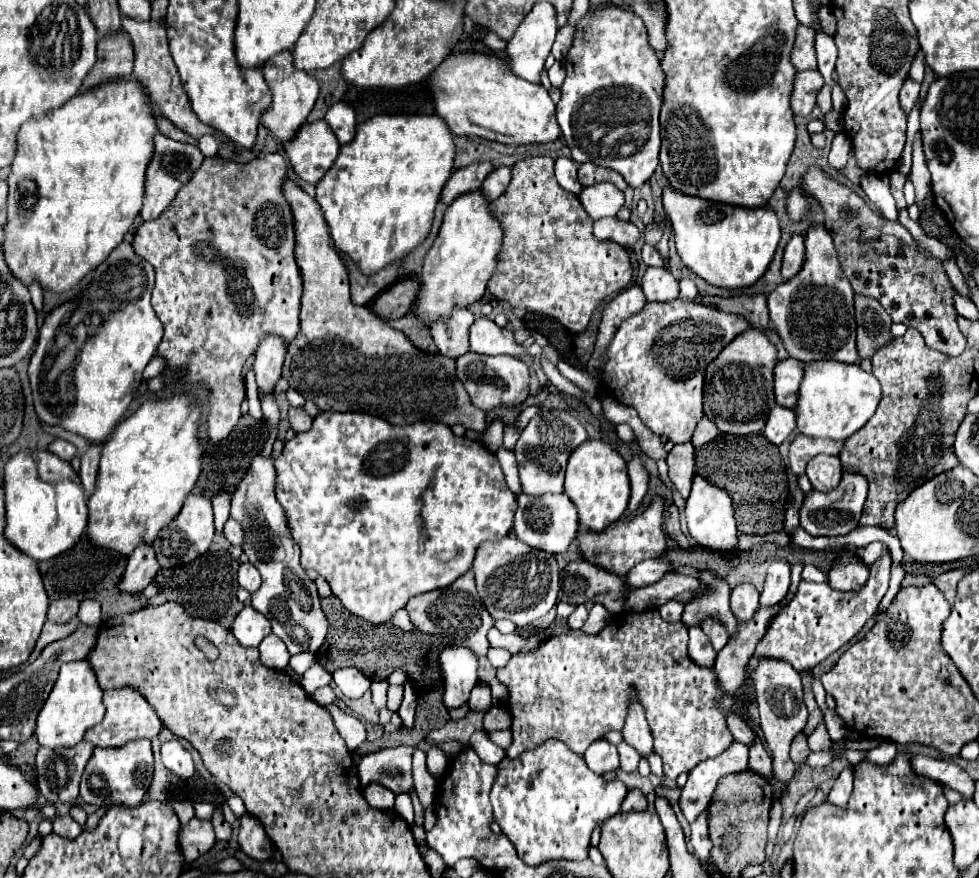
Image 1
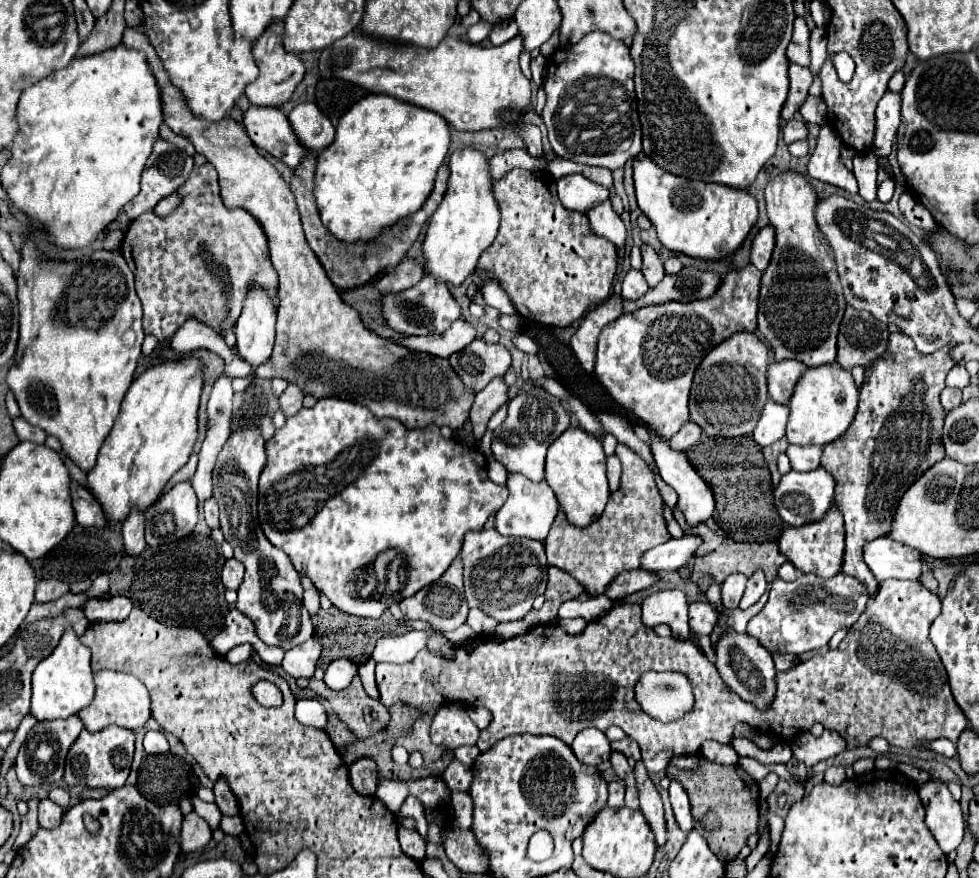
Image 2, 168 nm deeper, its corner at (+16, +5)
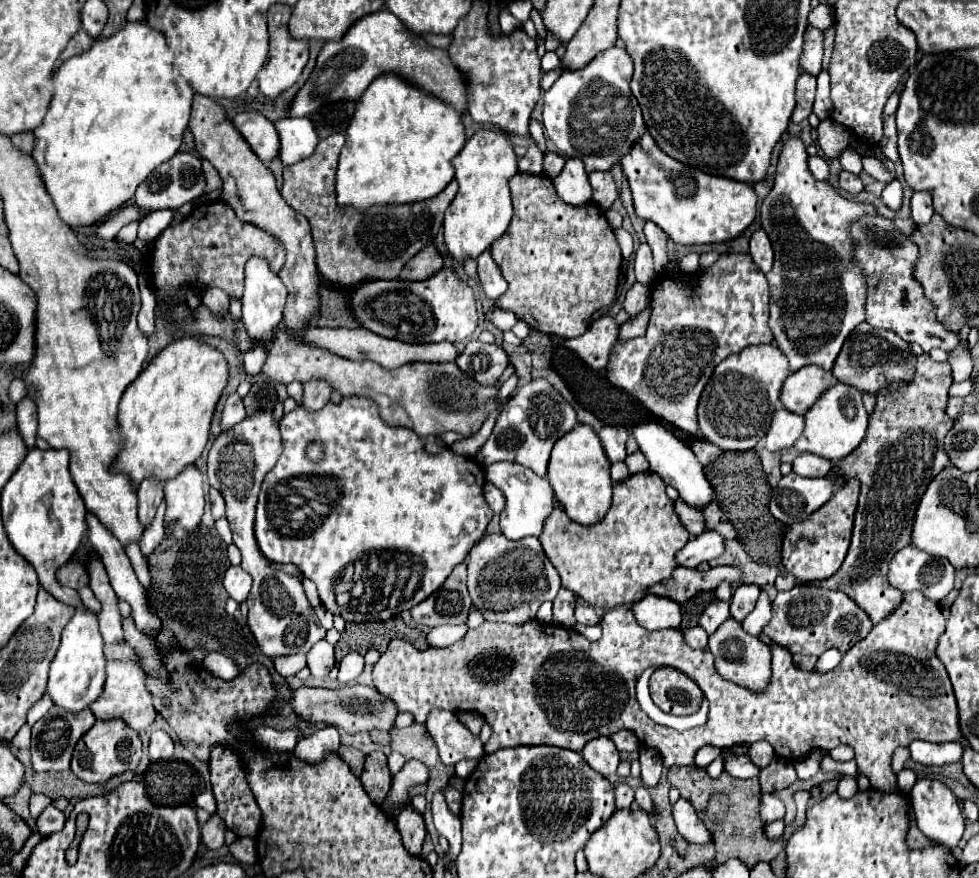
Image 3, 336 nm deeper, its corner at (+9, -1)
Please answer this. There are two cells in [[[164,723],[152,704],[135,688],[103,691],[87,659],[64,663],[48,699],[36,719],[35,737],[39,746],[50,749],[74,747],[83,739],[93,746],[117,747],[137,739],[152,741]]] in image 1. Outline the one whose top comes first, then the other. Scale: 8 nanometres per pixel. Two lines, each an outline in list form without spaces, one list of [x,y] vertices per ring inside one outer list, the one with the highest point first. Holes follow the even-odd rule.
[[[87,659],[64,663],[48,699],[36,719],[35,737],[39,746],[50,749],[74,747],[82,741],[88,729],[99,724],[105,716],[103,690]]]
[[[125,687],[103,691],[103,703],[106,707],[104,719],[88,729],[84,736],[84,739],[94,747],[117,747],[137,739],[152,741],[164,727],[164,723],[156,714],[156,709],[135,688]]]

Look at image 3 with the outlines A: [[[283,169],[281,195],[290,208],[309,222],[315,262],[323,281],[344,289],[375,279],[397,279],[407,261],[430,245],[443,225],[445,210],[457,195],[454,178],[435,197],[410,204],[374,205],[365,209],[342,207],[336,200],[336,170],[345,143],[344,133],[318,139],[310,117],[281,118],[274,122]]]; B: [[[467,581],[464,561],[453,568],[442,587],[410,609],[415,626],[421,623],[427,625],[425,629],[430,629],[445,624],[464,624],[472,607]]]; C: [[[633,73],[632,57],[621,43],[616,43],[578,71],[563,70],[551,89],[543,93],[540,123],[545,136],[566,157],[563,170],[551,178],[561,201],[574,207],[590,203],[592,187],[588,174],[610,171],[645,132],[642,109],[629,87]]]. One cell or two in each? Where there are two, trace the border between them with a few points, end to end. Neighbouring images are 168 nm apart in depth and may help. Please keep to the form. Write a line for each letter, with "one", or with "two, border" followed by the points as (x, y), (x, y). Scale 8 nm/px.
A: two, border (320, 140), (308, 156), (285, 166)
B: one
C: two, border (566, 158), (578, 158), (582, 162), (587, 174)

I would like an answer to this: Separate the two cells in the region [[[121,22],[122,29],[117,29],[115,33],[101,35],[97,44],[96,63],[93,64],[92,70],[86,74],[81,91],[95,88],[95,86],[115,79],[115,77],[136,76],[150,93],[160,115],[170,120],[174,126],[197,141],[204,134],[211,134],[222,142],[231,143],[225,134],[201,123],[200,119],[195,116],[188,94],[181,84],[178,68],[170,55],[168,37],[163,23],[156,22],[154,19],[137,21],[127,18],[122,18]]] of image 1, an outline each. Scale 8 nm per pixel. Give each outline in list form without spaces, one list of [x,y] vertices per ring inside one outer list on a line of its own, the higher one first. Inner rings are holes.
[[[122,18],[121,22],[122,29],[126,30],[132,39],[134,51],[133,76],[136,76],[138,81],[146,87],[160,115],[166,117],[174,126],[197,141],[204,134],[211,134],[222,142],[231,143],[231,140],[225,134],[201,123],[200,119],[195,116],[188,94],[186,94],[184,86],[181,84],[178,68],[170,55],[168,37],[163,23],[156,22],[154,19],[137,21],[127,18]]]
[[[124,29],[101,35],[97,44],[97,59],[83,80],[81,91],[90,90],[115,77],[133,75],[134,51],[132,39]]]

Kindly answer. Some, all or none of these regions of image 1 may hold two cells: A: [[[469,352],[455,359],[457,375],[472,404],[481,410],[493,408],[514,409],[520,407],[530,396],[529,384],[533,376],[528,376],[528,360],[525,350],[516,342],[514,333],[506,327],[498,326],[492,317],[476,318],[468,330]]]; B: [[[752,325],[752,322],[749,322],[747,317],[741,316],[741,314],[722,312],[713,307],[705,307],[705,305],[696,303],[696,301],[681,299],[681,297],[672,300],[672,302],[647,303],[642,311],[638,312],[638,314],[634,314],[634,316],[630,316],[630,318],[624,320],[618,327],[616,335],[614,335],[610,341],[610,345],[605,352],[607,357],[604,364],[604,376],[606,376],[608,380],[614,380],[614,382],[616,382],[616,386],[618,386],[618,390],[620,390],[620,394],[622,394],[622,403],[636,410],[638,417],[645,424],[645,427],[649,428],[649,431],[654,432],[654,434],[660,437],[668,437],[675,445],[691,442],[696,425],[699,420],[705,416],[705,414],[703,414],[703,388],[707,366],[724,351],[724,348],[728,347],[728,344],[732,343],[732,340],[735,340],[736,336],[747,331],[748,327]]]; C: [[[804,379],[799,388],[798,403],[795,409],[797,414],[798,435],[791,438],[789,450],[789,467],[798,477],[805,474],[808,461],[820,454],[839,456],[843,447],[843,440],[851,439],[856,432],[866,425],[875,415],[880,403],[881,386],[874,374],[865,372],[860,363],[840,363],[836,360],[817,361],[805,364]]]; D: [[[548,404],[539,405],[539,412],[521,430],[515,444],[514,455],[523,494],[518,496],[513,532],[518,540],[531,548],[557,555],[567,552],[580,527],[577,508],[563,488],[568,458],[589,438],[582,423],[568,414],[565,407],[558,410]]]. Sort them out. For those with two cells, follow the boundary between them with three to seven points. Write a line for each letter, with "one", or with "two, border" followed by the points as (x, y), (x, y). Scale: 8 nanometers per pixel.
A: two, border (469, 351), (483, 354), (505, 353), (523, 358)
B: one
C: two, border (799, 433), (813, 438), (828, 438), (842, 441)
D: two, border (563, 491), (558, 493), (542, 493), (540, 495), (523, 494)

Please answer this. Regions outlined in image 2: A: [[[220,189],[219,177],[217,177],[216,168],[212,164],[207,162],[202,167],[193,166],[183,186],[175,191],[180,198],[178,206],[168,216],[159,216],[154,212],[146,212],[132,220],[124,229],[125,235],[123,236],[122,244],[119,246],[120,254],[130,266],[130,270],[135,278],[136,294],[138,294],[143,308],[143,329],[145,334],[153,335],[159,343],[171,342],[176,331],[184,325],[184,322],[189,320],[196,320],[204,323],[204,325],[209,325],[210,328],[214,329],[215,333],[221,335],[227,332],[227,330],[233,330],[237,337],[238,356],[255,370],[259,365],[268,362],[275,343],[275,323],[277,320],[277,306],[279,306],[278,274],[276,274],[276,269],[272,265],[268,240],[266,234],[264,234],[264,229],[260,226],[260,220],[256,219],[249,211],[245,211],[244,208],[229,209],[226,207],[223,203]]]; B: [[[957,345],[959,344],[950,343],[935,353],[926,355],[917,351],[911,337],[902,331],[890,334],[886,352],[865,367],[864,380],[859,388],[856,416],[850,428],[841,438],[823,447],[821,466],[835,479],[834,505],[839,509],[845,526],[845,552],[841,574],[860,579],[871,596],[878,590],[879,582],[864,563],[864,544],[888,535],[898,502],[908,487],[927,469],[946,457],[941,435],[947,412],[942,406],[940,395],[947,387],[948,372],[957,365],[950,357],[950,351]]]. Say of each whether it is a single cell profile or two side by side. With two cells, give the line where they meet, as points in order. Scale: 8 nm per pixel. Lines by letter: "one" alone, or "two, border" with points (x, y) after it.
A: two, border (276, 306), (261, 287), (253, 285), (247, 291), (233, 329)
B: one

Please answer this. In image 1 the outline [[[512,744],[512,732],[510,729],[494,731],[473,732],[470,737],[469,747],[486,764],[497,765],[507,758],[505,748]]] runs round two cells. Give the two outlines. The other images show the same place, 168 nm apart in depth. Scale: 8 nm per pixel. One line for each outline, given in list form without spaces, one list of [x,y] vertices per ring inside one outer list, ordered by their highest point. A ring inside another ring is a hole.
[[[510,729],[485,731],[485,735],[488,736],[489,741],[492,741],[499,748],[505,749],[508,748],[509,744],[512,744],[512,732]]]
[[[485,730],[473,732],[468,746],[472,747],[472,751],[476,752],[480,760],[486,764],[497,765],[501,760],[507,758],[505,749],[499,748],[492,741],[489,741]]]

